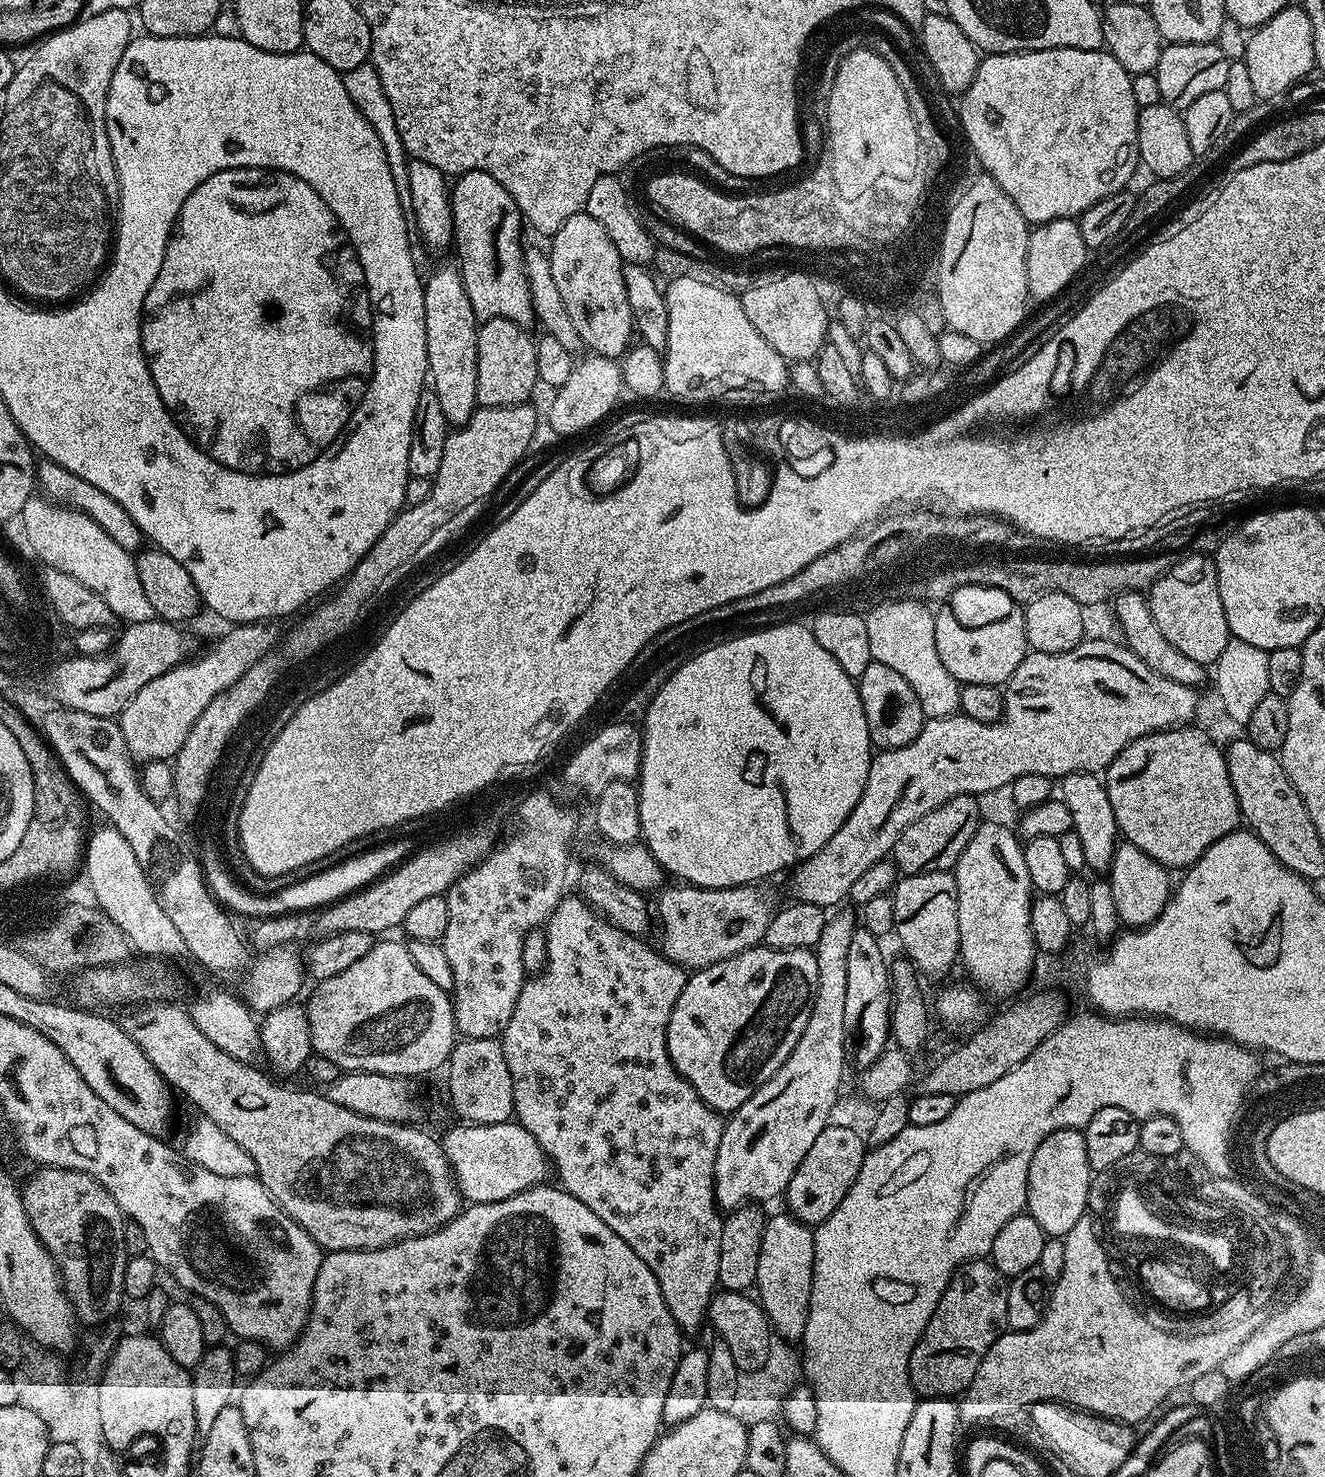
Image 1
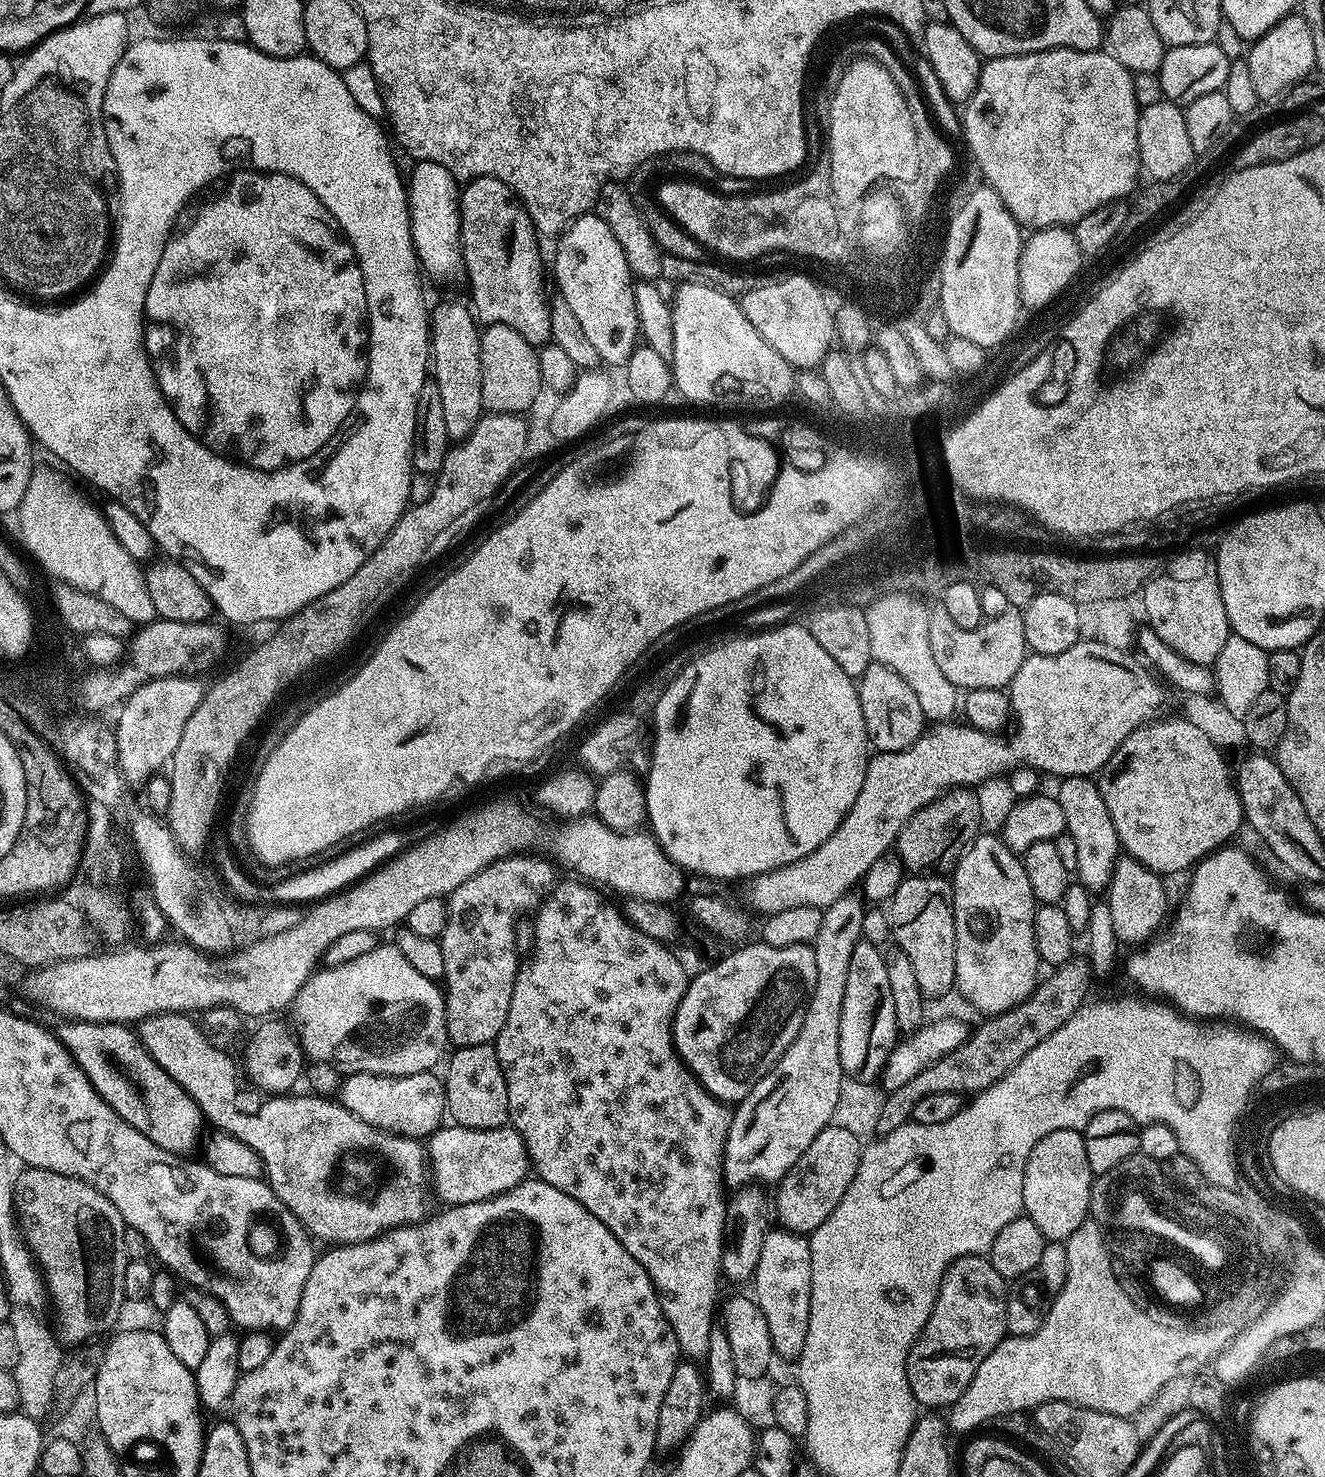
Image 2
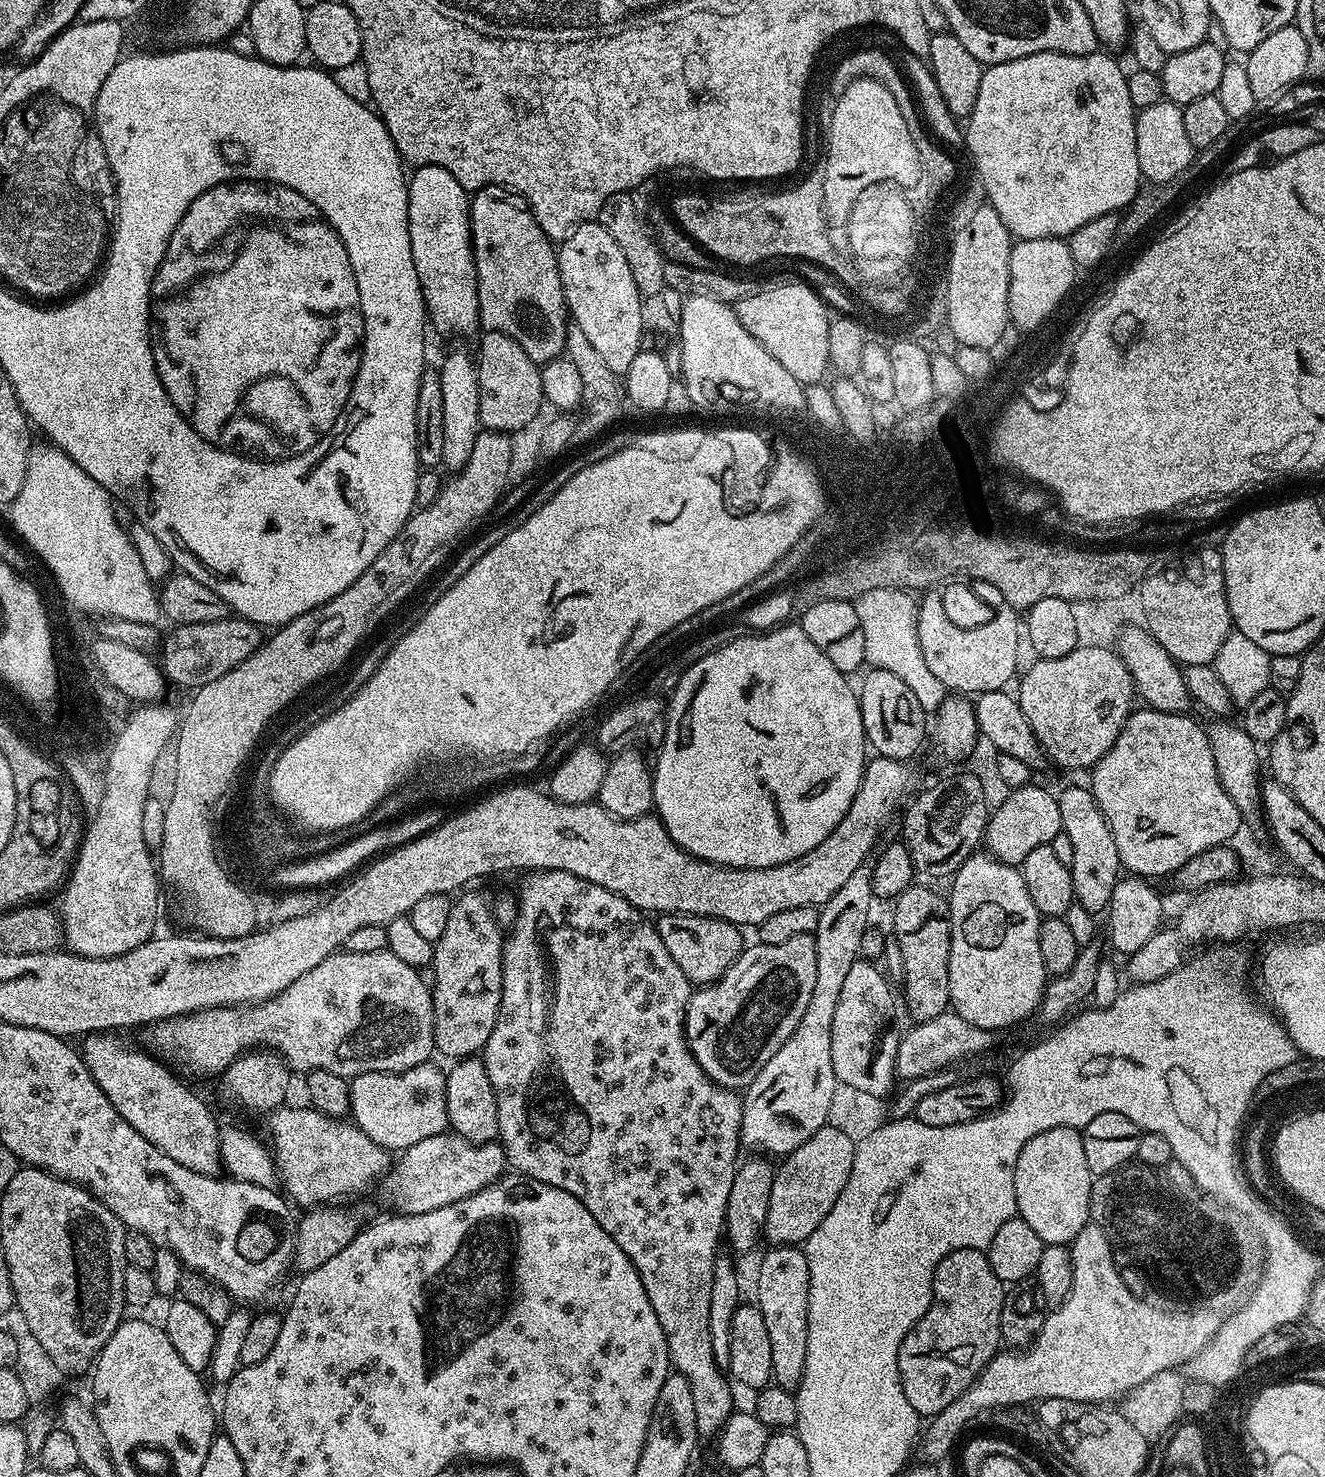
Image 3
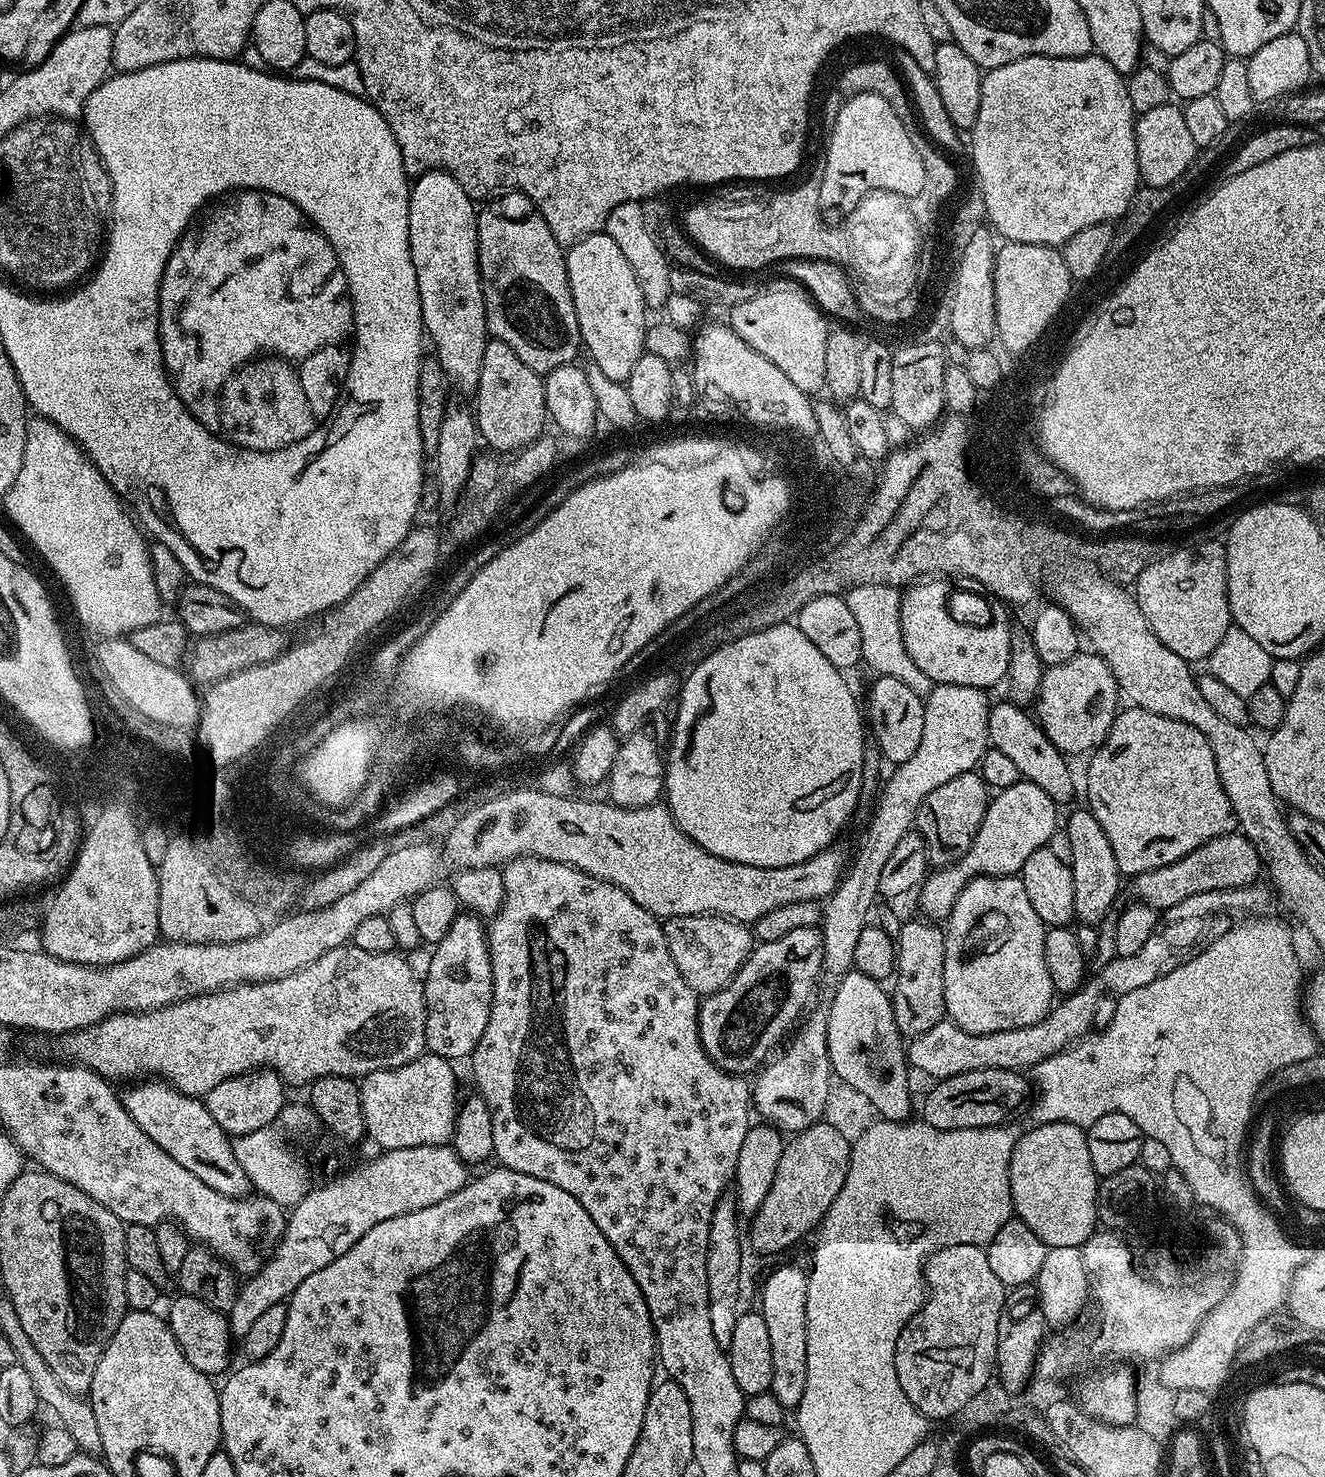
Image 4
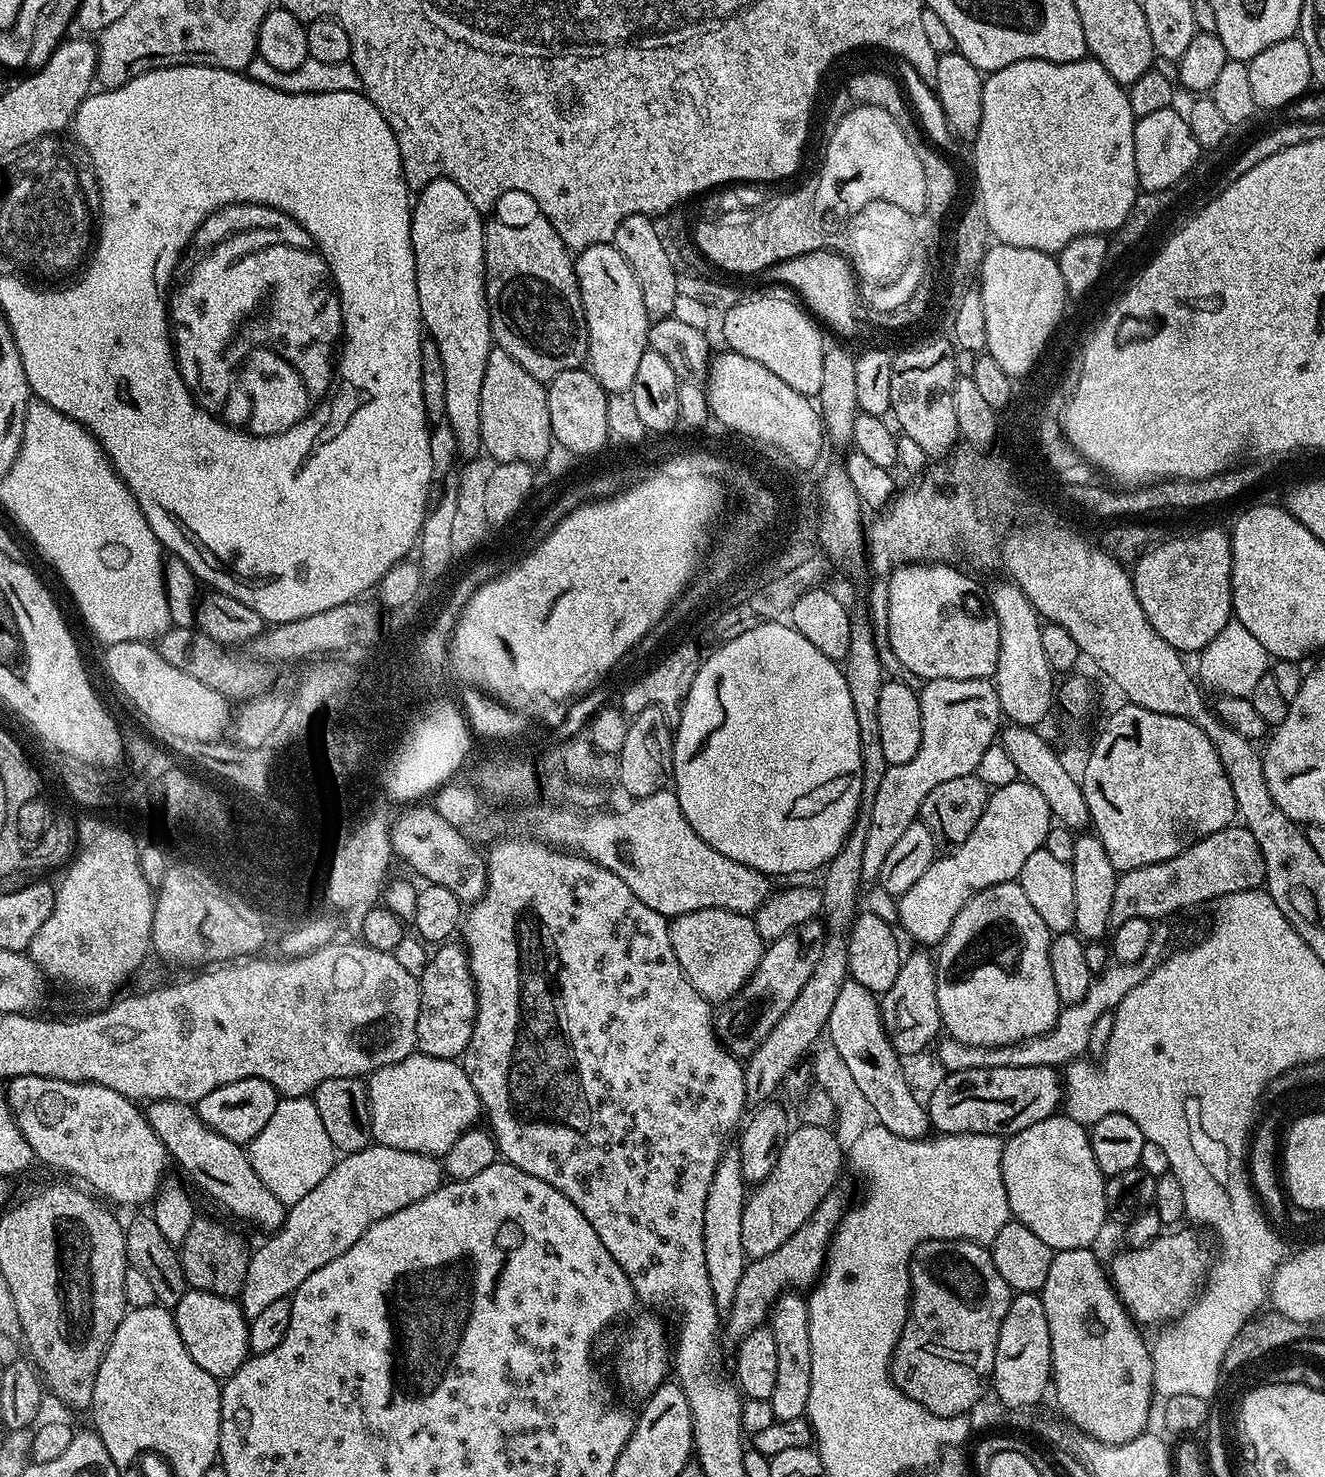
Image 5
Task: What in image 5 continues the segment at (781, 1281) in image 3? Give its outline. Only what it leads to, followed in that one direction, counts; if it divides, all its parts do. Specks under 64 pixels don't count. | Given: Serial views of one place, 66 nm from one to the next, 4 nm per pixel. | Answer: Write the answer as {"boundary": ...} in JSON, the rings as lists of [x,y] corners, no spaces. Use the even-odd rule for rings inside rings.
{"boundary":[[[796,1290],[781,1294],[772,1306],[770,1327],[778,1353],[778,1375],[774,1377],[772,1409],[777,1420],[804,1416],[810,1398],[810,1318],[807,1299]]]}

